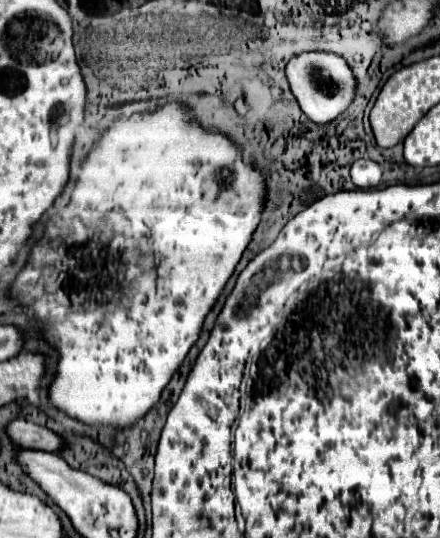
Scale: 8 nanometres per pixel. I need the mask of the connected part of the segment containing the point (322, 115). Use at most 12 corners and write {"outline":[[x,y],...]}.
{"outline":[[304,52],[286,66],[302,112],[328,124],[352,104],[346,60]]}

